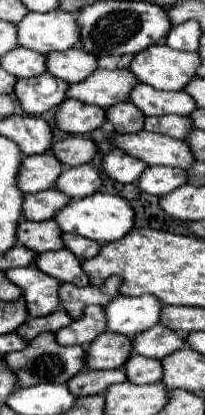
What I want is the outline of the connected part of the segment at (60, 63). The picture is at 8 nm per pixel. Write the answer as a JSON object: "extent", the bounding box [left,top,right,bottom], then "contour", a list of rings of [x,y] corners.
{"extent":[46,48,96,84],"contour":[[[78,48],[46,54],[46,72],[68,84],[84,80],[88,74],[92,74],[94,68],[96,68],[96,58]]]}

